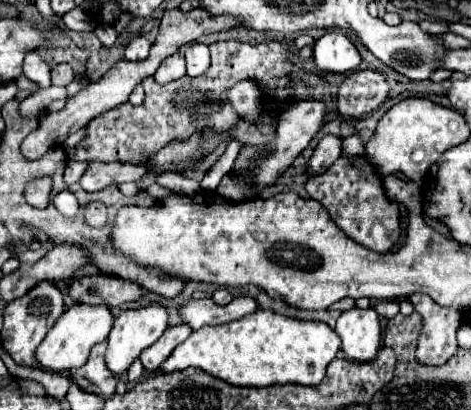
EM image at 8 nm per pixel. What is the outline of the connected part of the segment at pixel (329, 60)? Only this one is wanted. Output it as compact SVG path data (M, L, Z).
M344 32L324 34L314 44L314 58L320 70L350 72L360 64L360 52Z

